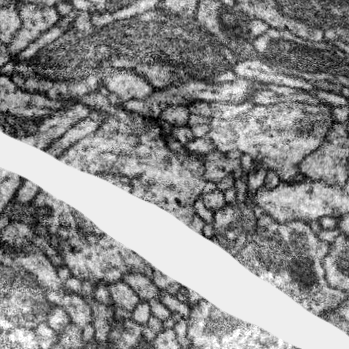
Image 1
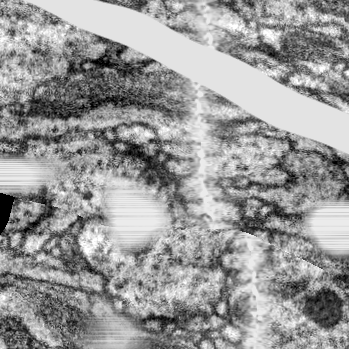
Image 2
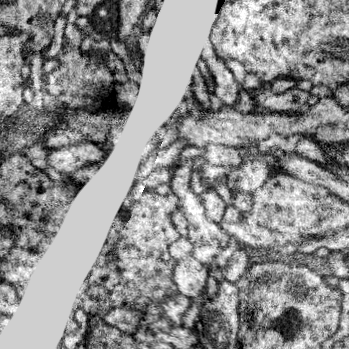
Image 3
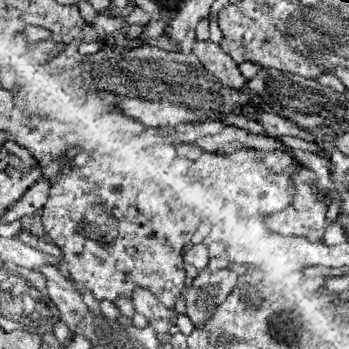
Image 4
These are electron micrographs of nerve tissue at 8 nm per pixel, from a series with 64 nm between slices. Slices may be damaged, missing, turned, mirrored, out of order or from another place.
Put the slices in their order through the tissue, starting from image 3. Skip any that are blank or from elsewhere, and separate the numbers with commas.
3, 2, 4, 1

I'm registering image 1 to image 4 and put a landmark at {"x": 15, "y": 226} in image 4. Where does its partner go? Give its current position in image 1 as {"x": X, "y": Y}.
{"x": 8, "y": 225}

